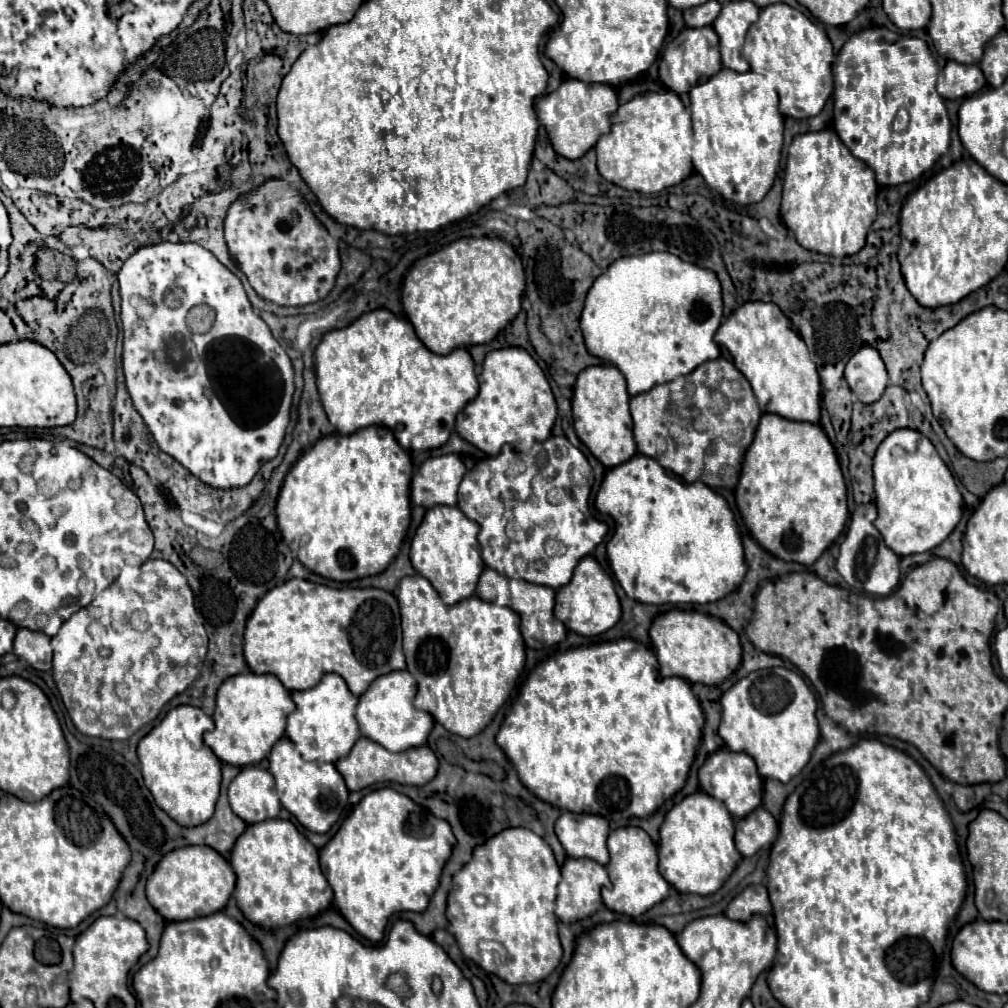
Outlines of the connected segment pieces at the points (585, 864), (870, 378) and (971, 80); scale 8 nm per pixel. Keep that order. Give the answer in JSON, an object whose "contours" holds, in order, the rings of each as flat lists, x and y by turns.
{"contours":[[[567,857,561,867,561,883,557,887,557,917,567,923,593,915,601,905,601,887,610,886,603,865,591,859]],[[863,347,849,359,845,379,861,403,875,403,889,383,885,363,875,347]],[[947,61,937,81,937,91,943,99,963,99,975,95,983,87,985,77,979,65,965,65,957,61]]]}

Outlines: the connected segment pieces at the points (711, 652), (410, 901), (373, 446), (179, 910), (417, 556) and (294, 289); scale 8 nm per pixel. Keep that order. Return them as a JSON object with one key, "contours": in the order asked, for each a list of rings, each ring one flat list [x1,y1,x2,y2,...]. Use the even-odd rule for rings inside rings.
{"contours":[[[671,609,657,615,649,627,649,637,659,659,661,673,683,677,689,683,719,685,741,663,739,635,721,619,699,611]],[[383,787,367,793,359,805,353,807,349,817,341,823,333,839,319,851,321,869,335,893,333,903,339,913,351,923,351,927,369,941,381,941,387,919,397,911,423,911,429,897,439,885,441,869,451,855,455,835,447,821,433,817,427,809,419,807,407,795,393,787]],[[373,425,349,437,333,435,319,439,311,451,301,455,289,469,277,499,277,525,285,543,309,571,319,573,325,579,353,581,385,571,397,555,409,527,411,475,411,457,385,427,379,429]],[[189,845,167,853,147,879,147,899,167,921,195,919,221,911,235,887,235,873,223,855,207,845]],[[435,505,425,511,423,521,419,523,415,537,411,541,409,559,415,571,431,581,435,591,439,593,445,605,455,605,461,599,475,595,475,587,479,581,485,563,479,553,479,525,471,521,459,507]],[[267,179,231,203,225,217,225,241,231,259,247,275,251,287,277,305,307,305,325,297,341,269,337,241,313,215,291,183]]]}

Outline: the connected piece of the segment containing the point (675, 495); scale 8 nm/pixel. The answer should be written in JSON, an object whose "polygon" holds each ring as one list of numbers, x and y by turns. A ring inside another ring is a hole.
{"polygon":[[633,455,629,461,625,461,625,463,607,471,607,475,601,483,601,489,597,493,595,507,601,513,607,513,609,517,613,517,613,521,615,521,615,533,613,533,611,541,607,543,607,555,609,555,609,561,611,561,613,575,619,581,619,585,623,587,623,591,627,593,627,597,637,599,641,603,653,603,653,605,661,605,661,603,709,603,709,601,717,601,721,597,725,597,729,591,733,591,743,581,743,575,745,575,747,567,745,567,745,559,743,559,743,545,741,545,741,537,739,537,739,531,737,531,735,517,733,517,727,501,717,491,703,485,701,481,685,483,685,481,677,479,675,475,667,473,655,459,643,457,643,455]]}

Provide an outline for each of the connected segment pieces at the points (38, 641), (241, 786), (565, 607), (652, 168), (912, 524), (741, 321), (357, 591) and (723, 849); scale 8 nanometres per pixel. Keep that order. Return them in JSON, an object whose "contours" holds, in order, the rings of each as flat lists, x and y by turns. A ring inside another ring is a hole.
{"contours":[[[19,629,13,641,13,653,17,657,23,657,35,669,41,669,41,671,51,669,53,649,51,649,51,637,47,637,45,633]],[[257,765,243,767,229,785,229,803,235,815,247,823,259,823,279,815,281,803,275,779]],[[593,555,583,557,579,565,575,567,575,573,567,585,557,589,557,601,555,601,555,617,571,631,593,637,601,635,607,629,611,629,619,617,621,617,621,605,619,597,615,593,615,583,613,579,601,569,597,559]],[[639,93,621,105,611,121,611,131,595,145,599,173,609,183,639,193,660,193,691,175,691,115,677,93]],[[895,429,895,433,889,433,883,439,883,445,875,451,873,457,873,475,875,475,875,505,879,509,879,515,875,519,875,527,883,535,883,541,889,549,893,549,897,555,911,555,911,553,923,553,937,547,947,535,955,529,955,525,961,519,961,507,963,497,955,485,955,479,943,459,939,457,933,443,915,429]],[[747,301,737,307,717,329,715,343,751,383,755,399,763,413,777,413,793,421,819,423,821,417,821,381,807,353,803,337,791,327,777,305,765,301]],[[289,579,277,587,273,587,271,591,265,593,265,597,257,603,255,611,251,613,251,617,247,619,247,627,245,627,245,659,251,667,253,673,271,673,271,675,277,675,281,679,281,683,289,689,289,691,303,691,303,689,311,689,313,685,319,683,319,679,323,677,323,673,339,673,347,687,351,689,353,695,363,695,371,681,385,675,385,673,391,673,395,669,405,669,405,657,403,657,403,649,401,649,401,617,399,617,399,605,397,605,397,599,393,593,389,591,383,591,383,589,373,589,373,587,341,587,341,589,335,589,335,587,329,587,329,585,319,585,319,583,311,583,307,579]],[[703,791,687,795,667,811,659,829,659,873,681,893,715,893,741,861,733,833,733,817,721,801,707,797]]]}

